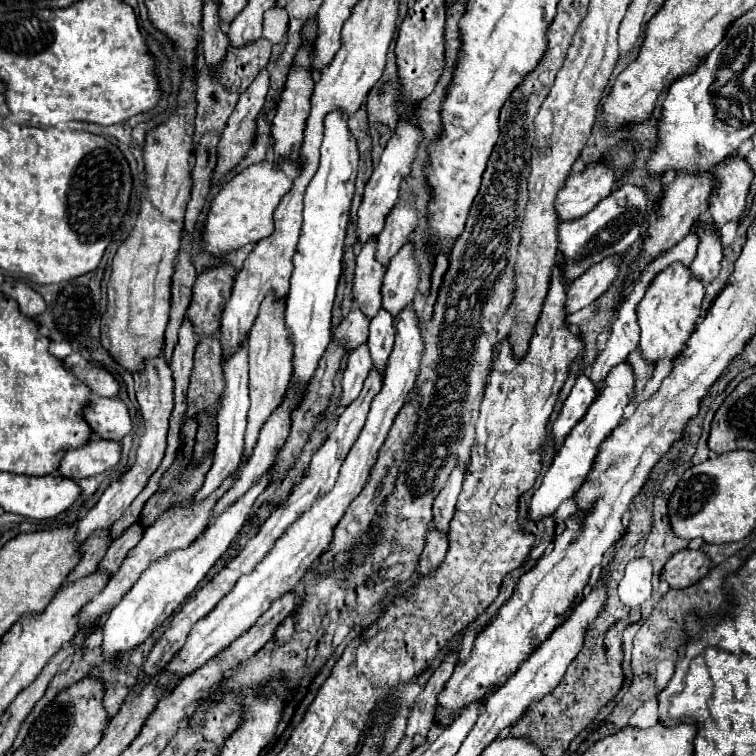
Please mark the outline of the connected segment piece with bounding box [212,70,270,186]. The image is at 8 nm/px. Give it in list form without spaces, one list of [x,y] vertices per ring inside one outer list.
[[[262,70],[254,82],[248,86],[246,92],[240,94],[240,100],[232,112],[232,116],[228,118],[228,124],[226,128],[222,130],[220,134],[220,148],[218,148],[218,164],[216,164],[216,172],[212,172],[212,186],[220,184],[222,178],[234,168],[238,166],[238,162],[250,152],[252,144],[254,144],[254,138],[256,138],[256,120],[258,116],[262,114],[262,108],[266,104],[266,96],[268,96],[268,90],[270,90],[270,74],[266,70]]]

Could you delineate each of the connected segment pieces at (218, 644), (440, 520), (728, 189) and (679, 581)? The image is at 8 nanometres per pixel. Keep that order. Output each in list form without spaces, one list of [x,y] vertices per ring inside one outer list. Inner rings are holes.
[[[408,306],[396,318],[392,318],[390,312],[384,312],[384,308],[382,308],[376,314],[376,318],[372,318],[372,322],[370,322],[368,344],[370,344],[370,352],[372,352],[372,362],[378,370],[384,370],[386,362],[388,362],[388,368],[384,374],[384,386],[372,400],[368,420],[340,468],[336,486],[330,492],[326,492],[322,498],[318,498],[318,502],[286,530],[286,534],[276,542],[272,552],[254,568],[254,572],[250,572],[248,576],[242,576],[236,582],[236,588],[232,588],[232,592],[228,592],[228,596],[224,596],[224,600],[220,600],[220,604],[192,628],[186,644],[182,646],[178,656],[174,656],[170,660],[168,670],[160,678],[160,682],[168,682],[174,676],[182,678],[182,676],[194,672],[196,668],[200,668],[202,664],[206,664],[210,658],[214,658],[222,648],[226,648],[242,632],[246,632],[272,606],[274,600],[284,596],[284,592],[294,590],[298,586],[298,582],[304,578],[304,574],[308,572],[308,568],[328,548],[328,544],[332,540],[332,530],[340,522],[340,516],[344,516],[348,504],[362,492],[364,484],[368,482],[368,472],[372,470],[372,464],[376,464],[376,456],[378,456],[400,408],[404,406],[408,394],[414,388],[420,364],[422,364],[422,356],[424,356],[424,338],[422,338],[422,328],[420,328],[416,310],[412,306]]]
[[[454,468],[446,482],[446,488],[434,500],[434,506],[432,506],[434,524],[436,524],[436,528],[440,528],[440,532],[444,532],[444,536],[448,534],[448,524],[454,516],[454,506],[456,506],[458,494],[462,492],[462,482],[464,482],[464,474],[460,472],[460,468]]]
[[[732,156],[726,166],[714,168],[716,186],[710,198],[708,212],[712,214],[712,224],[720,230],[726,222],[740,220],[746,210],[746,196],[752,182],[752,170],[746,160]]]
[[[680,550],[664,566],[662,578],[670,588],[688,588],[710,572],[710,558],[702,550]]]

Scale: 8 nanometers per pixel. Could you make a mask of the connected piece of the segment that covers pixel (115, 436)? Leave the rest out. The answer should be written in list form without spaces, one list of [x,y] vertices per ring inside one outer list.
[[[90,396],[84,418],[96,436],[120,442],[132,430],[132,418],[126,404],[118,398]]]

